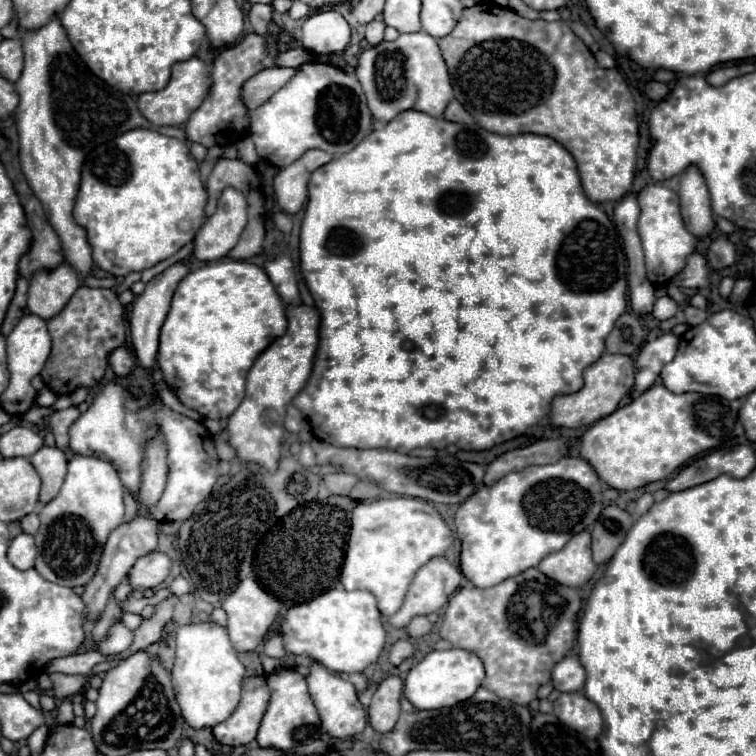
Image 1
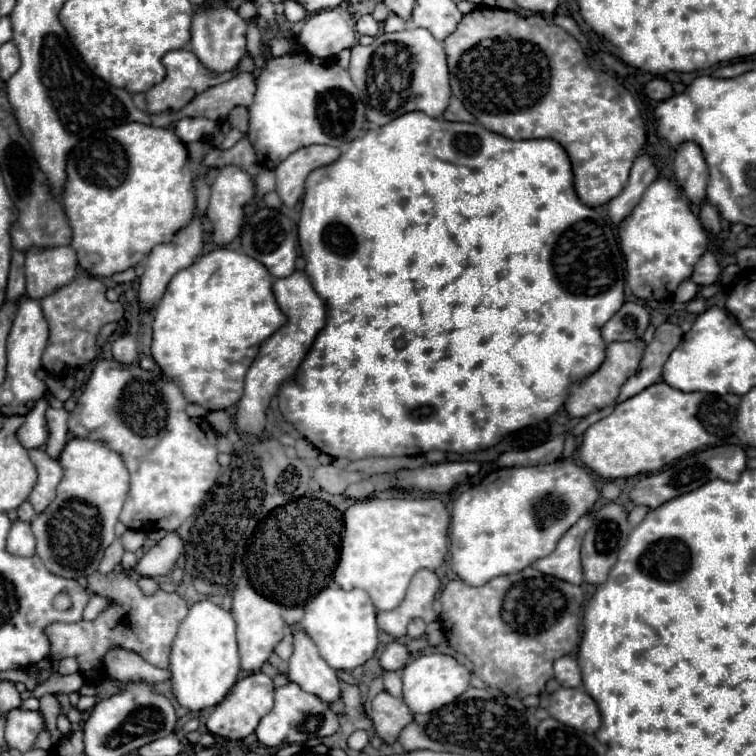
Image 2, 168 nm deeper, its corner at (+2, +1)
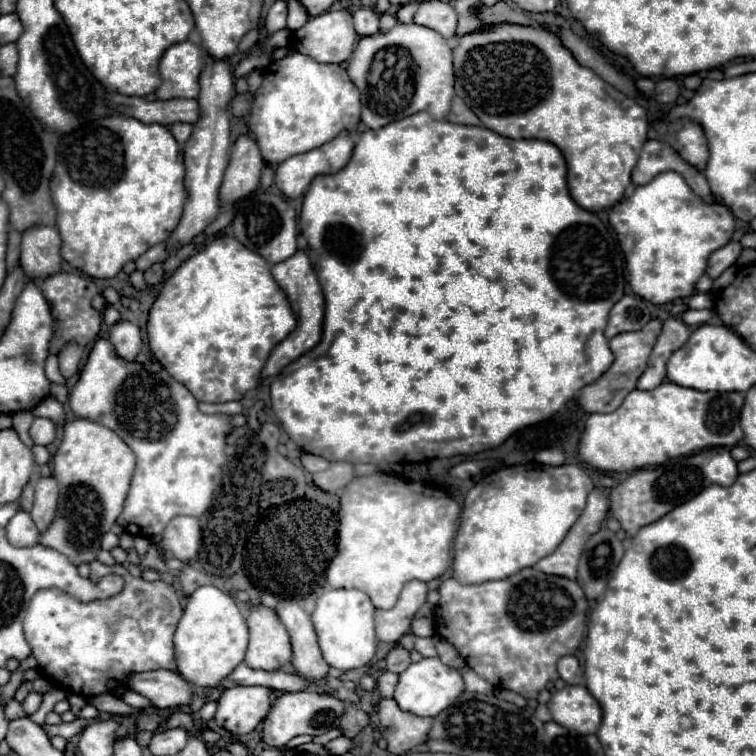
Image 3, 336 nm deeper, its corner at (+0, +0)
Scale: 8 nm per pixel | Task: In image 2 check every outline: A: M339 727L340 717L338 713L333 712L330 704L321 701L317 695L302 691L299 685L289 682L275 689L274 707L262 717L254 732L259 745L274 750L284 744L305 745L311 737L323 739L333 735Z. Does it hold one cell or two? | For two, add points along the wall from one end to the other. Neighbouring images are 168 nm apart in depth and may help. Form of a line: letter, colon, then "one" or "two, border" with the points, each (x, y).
A: one

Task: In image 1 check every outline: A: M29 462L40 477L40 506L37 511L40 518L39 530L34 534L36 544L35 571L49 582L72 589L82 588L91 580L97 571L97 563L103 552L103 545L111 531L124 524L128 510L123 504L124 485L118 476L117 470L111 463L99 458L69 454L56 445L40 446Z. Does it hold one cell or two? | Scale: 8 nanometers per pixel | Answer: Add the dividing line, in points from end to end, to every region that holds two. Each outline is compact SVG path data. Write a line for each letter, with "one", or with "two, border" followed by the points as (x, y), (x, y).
A: two, border (69, 455), (66, 474), (59, 491), (40, 506)

